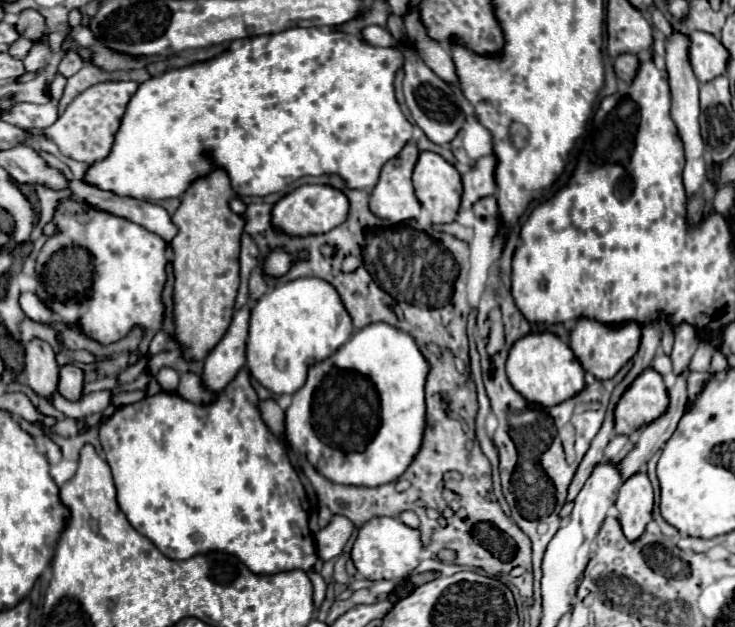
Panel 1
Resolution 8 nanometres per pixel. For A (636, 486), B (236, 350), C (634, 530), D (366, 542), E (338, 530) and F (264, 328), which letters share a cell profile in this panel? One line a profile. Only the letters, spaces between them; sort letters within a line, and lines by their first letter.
A C
B
D
E
F

